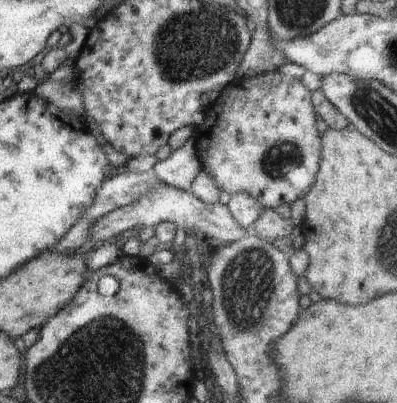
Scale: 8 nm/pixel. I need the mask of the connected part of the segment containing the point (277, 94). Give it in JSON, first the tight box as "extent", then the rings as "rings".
{"extent":[193,71,321,209],"rings":[[[270,71],[267,73],[257,74],[250,78],[238,78],[233,83],[230,83],[226,89],[223,89],[220,96],[214,100],[212,104],[207,105],[204,108],[204,122],[193,129],[194,144],[196,144],[196,156],[198,156],[201,162],[201,168],[206,170],[214,184],[229,192],[231,195],[236,192],[246,192],[248,196],[252,196],[256,202],[260,202],[264,209],[275,209],[280,204],[289,204],[298,200],[298,198],[304,198],[305,194],[308,194],[314,186],[315,174],[319,169],[319,162],[321,157],[321,137],[316,129],[316,113],[311,103],[311,91],[309,91],[301,79],[285,75],[278,71]]]}

